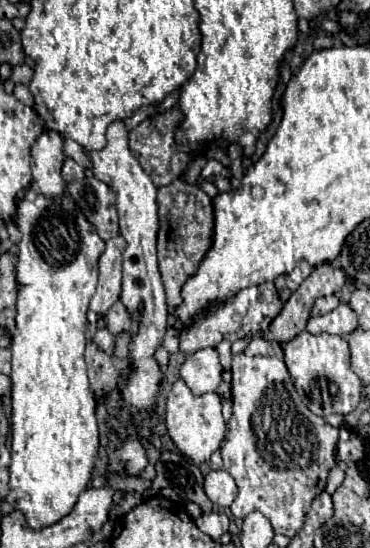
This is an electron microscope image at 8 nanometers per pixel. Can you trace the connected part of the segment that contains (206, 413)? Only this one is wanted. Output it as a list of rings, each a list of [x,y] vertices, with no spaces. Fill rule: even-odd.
[[[179,378],[167,398],[167,430],[177,448],[189,456],[195,464],[207,462],[225,438],[225,422],[221,416],[221,398],[215,392],[195,396],[189,386]]]

